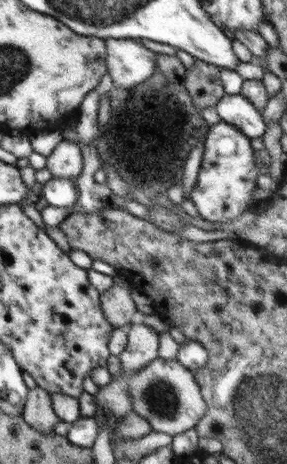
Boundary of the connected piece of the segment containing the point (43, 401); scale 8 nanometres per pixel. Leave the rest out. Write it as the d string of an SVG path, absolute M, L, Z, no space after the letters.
M36 386L28 390L26 403L23 408L23 419L38 432L53 434L54 426L61 418L54 412L50 395L46 390Z

